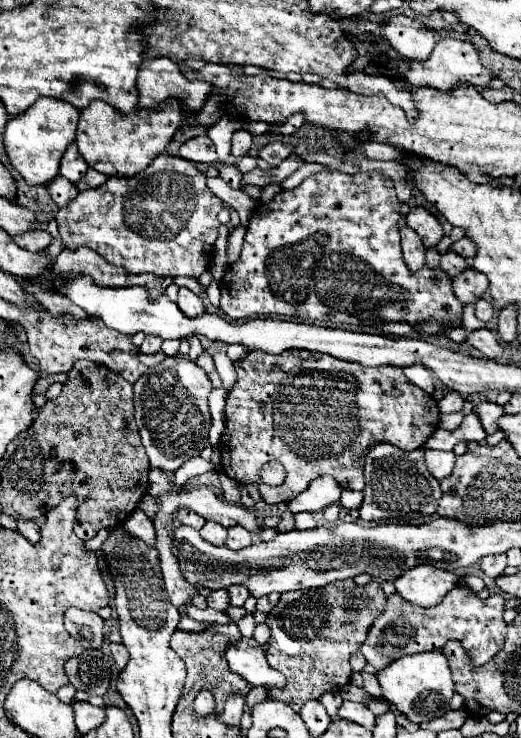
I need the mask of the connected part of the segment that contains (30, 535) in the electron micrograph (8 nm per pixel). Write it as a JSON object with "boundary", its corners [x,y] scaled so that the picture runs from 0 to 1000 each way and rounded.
{"boundary":[[[33,702],[33,715],[36,715],[36,721],[40,721],[56,734],[71,734],[71,732],[75,732],[75,713],[71,713],[67,705]]]}

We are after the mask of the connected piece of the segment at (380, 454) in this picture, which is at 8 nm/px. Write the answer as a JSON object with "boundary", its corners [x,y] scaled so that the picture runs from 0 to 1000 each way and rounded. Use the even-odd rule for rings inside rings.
{"boundary":[[[712,602],[701,626],[701,664],[689,699],[701,707],[762,702],[781,705],[793,694],[831,696],[846,678],[843,650],[816,631],[812,610],[777,612],[750,602]]]}

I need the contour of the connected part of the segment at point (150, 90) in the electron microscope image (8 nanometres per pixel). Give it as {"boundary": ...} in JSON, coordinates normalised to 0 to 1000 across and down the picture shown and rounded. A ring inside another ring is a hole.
{"boundary":[[[309,76],[309,79],[290,79],[290,81],[271,84],[267,103],[263,103],[263,130],[267,130],[267,144],[271,146],[298,146],[309,136],[340,133],[340,136],[355,138],[355,144],[351,144],[355,160],[367,160],[370,154],[378,154],[390,146],[401,125],[405,125],[405,114],[397,114],[397,111],[363,111],[340,95],[340,87],[328,79]]]}

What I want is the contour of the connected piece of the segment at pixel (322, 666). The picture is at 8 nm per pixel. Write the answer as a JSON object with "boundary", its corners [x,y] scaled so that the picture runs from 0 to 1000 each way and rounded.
{"boundary":[[[649,786],[628,791],[624,797],[547,802],[509,843],[520,851],[512,894],[551,919],[547,932],[516,932],[516,940],[528,949],[555,954],[566,965],[574,965],[589,949],[612,946],[628,935],[651,935],[670,924],[678,911],[670,892],[701,870],[708,848],[743,818],[743,808],[720,789],[708,816],[697,816],[678,832],[670,832],[658,827],[658,818],[662,808],[674,802],[693,805],[697,797],[689,797],[678,786]]]}

